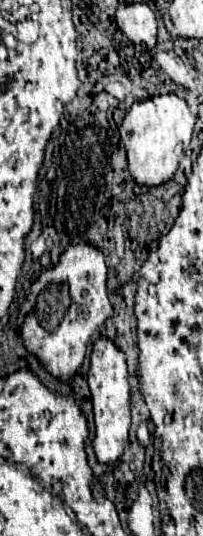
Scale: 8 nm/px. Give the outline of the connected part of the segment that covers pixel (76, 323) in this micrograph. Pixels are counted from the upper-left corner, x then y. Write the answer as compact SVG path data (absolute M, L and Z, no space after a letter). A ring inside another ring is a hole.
M71 245L61 255L59 263L53 269L47 269L39 275L39 279L31 285L29 301L33 305L33 311L25 317L25 323L21 327L21 337L25 349L39 359L39 363L61 383L71 383L77 369L81 367L87 351L87 343L91 341L91 335L105 323L107 317L113 315L113 307L107 297L107 267L105 257L99 249L91 245Z

